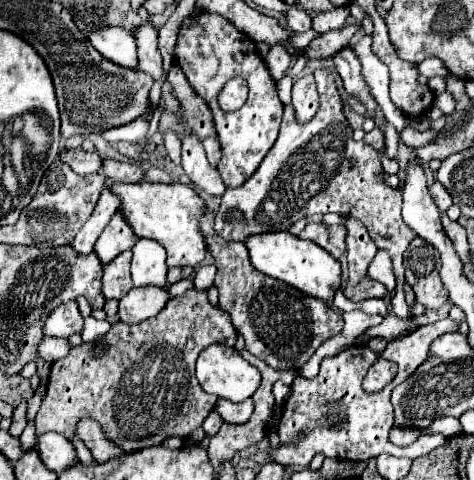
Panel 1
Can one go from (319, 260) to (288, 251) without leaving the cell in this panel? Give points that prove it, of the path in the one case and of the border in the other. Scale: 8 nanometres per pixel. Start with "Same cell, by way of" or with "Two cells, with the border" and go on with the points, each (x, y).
Same cell, by way of (316, 258)

